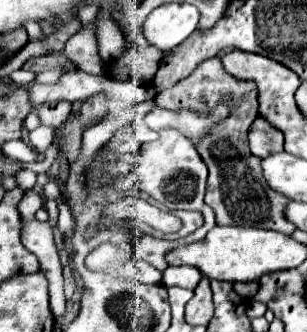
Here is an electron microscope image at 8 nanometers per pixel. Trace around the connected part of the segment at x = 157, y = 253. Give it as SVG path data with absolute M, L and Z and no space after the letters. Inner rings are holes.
M164 129L164 131L160 131L158 141L142 145L142 151L140 151L140 157L138 157L138 175L146 175L146 191L156 201L160 201L164 207L168 207L170 211L188 209L188 211L200 211L204 215L204 225L195 231L195 235L192 233L188 237L174 242L154 237L152 237L152 242L136 242L135 257L142 257L158 270L164 271L168 267L164 259L166 251L202 241L206 237L206 233L216 225L212 209L204 203L208 169L206 169L202 157L194 151L194 145L184 135L178 135L178 131L174 131L174 129ZM162 165L166 165L166 169L162 169Z

